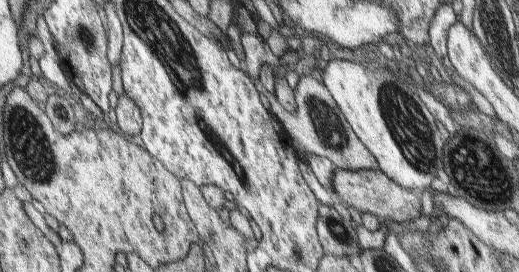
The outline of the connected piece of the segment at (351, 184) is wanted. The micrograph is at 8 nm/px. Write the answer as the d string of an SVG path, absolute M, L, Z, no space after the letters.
M334 169L331 188L336 201L347 208L354 208L359 214L369 213L378 220L391 220L399 224L420 216L419 193L401 188L401 185L389 180L389 177L379 169L359 170L359 172Z

